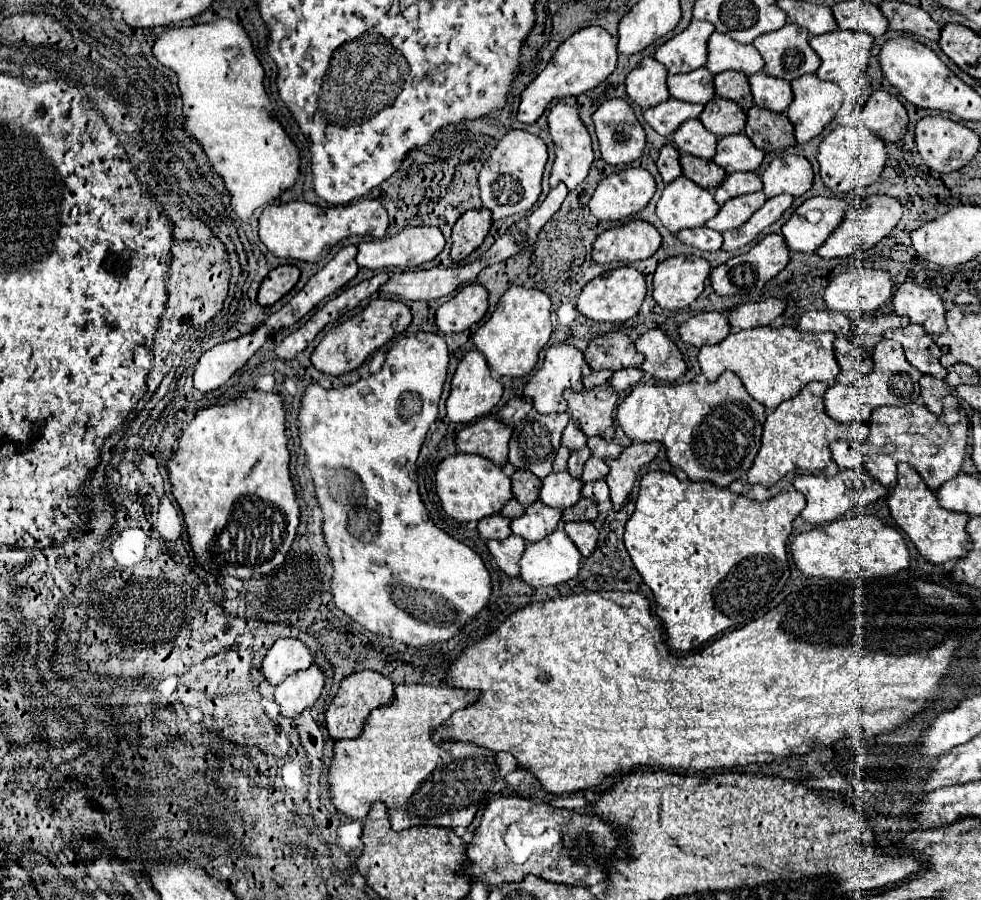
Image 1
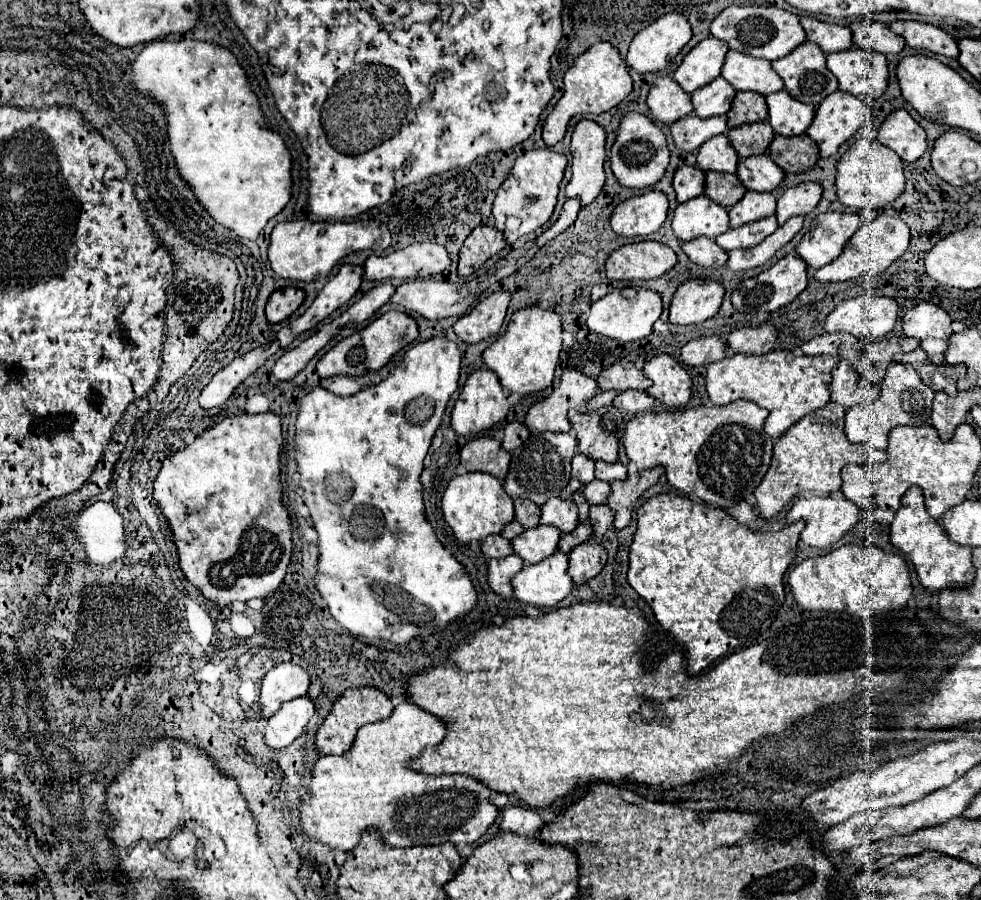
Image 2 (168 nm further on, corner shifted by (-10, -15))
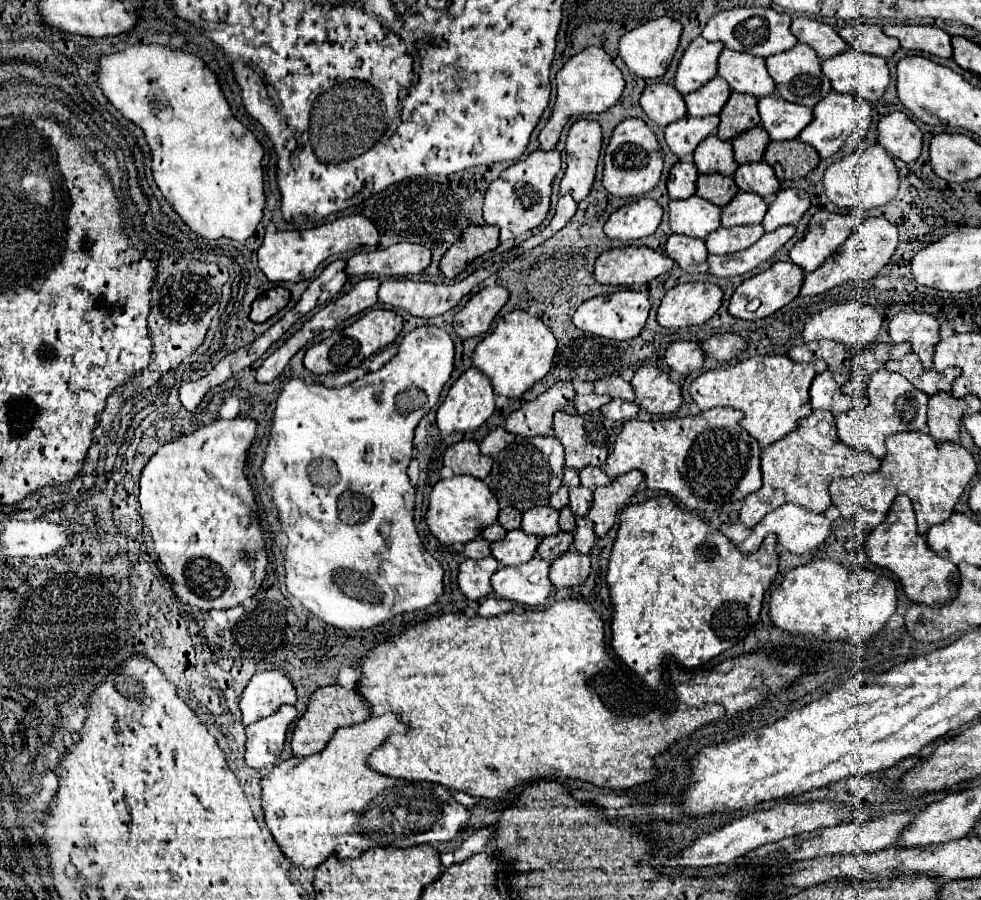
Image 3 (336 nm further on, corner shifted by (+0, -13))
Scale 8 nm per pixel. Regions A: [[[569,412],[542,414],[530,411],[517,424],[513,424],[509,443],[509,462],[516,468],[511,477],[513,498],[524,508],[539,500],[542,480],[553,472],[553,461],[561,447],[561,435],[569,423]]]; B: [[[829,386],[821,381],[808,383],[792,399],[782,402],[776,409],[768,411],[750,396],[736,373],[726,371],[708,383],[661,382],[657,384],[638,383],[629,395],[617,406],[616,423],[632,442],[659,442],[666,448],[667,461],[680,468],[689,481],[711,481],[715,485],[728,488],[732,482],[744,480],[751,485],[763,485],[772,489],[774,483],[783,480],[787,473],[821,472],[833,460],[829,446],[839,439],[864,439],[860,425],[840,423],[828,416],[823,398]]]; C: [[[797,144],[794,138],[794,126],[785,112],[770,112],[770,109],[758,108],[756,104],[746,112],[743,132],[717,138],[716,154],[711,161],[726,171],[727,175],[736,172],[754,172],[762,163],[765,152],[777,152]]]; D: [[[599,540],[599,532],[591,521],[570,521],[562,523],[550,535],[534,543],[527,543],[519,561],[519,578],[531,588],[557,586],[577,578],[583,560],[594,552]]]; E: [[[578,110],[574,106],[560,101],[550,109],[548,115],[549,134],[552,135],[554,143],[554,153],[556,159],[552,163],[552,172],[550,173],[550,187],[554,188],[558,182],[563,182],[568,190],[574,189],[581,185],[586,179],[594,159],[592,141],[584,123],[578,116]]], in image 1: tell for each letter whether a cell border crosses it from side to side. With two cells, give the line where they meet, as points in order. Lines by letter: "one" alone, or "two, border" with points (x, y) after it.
A: two, border (516, 468), (526, 468), (540, 480)
B: two, border (768, 411), (762, 426), (760, 447), (755, 454), (752, 464), (747, 469), (745, 479)
C: two, border (742, 133), (753, 143), (764, 152)
D: two, border (562, 526), (563, 531), (573, 542), (583, 559)
E: one

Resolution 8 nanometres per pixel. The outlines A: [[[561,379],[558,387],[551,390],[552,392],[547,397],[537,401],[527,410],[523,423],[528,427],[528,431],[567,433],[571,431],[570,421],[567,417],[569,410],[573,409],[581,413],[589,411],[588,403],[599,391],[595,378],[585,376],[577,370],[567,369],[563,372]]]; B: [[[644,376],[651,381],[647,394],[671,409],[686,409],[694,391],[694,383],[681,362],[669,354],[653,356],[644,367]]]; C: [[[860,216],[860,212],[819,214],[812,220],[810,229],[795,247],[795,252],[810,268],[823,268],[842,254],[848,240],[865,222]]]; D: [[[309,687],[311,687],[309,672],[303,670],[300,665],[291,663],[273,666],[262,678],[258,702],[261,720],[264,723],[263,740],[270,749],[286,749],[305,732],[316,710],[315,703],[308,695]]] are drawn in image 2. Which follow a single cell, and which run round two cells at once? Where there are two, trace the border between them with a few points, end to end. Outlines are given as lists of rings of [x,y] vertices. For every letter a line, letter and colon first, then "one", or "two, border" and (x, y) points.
A: one
B: one
C: one
D: two, border (307, 695), (286, 701), (263, 722)

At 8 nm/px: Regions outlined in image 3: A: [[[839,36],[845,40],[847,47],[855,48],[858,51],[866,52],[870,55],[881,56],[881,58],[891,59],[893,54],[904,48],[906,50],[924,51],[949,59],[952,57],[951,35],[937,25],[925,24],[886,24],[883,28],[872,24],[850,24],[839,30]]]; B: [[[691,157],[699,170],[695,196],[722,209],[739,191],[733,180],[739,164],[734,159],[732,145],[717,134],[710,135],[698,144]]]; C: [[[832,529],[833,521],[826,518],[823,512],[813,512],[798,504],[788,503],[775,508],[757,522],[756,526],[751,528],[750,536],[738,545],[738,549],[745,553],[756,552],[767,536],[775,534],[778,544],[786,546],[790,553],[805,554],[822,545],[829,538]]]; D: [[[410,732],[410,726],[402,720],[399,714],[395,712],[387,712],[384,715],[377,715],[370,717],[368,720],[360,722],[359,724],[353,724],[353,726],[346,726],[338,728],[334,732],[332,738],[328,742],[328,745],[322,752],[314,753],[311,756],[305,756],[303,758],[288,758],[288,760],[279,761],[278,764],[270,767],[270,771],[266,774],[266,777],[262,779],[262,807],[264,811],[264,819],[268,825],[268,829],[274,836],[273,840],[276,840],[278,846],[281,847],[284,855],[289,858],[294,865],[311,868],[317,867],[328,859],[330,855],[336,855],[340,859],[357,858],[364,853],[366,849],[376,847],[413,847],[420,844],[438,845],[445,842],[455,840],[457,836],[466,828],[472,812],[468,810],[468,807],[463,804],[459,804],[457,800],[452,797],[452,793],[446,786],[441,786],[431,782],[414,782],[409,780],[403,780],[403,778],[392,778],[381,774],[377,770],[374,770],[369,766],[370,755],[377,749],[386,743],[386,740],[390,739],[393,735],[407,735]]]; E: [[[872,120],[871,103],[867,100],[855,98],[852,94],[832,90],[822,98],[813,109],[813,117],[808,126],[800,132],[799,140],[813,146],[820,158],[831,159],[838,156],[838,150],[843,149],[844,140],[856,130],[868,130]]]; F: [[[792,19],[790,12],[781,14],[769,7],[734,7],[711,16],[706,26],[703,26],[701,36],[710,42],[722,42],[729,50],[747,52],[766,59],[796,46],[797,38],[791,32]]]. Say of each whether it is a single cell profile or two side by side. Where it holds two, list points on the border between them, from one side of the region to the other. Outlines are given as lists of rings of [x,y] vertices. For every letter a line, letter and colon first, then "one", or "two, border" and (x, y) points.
A: two, border (882, 28), (886, 34), (894, 37), (901, 47)
B: two, border (699, 173), (716, 172), (723, 175), (732, 175)
C: one
D: one
E: one
F: one

